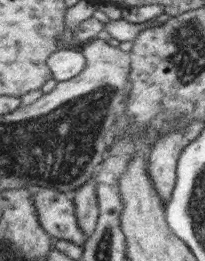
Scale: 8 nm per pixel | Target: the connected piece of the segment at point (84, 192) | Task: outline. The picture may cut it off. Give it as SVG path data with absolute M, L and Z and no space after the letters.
M91 177L83 186L75 189L74 207L78 225L89 239L98 221L98 200L95 179Z

